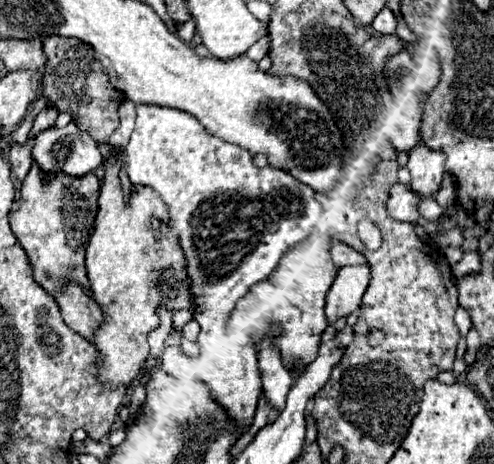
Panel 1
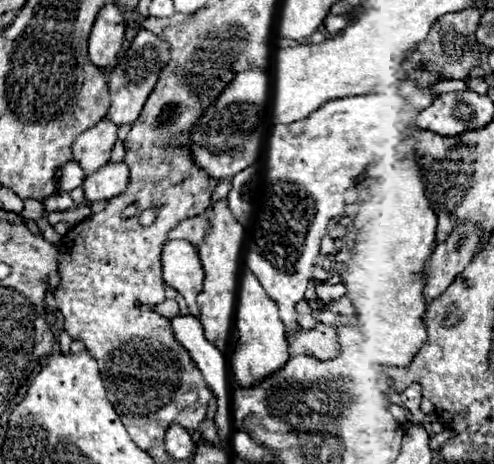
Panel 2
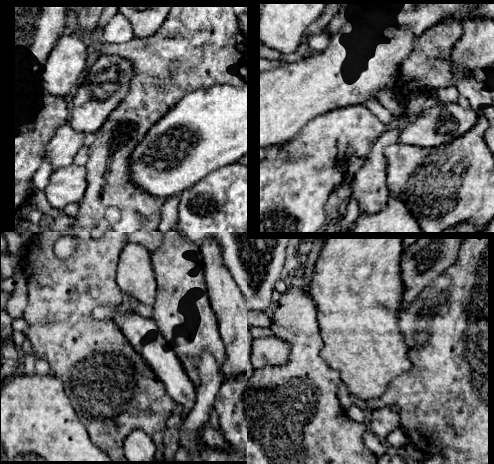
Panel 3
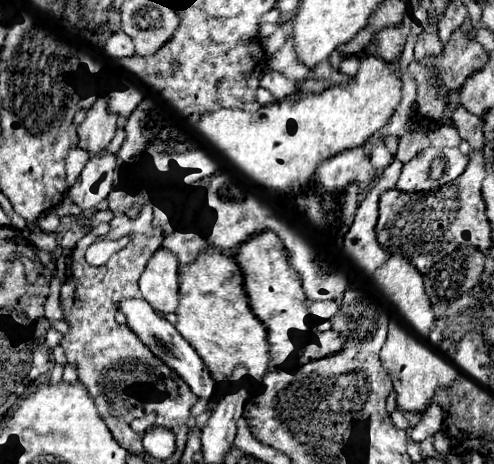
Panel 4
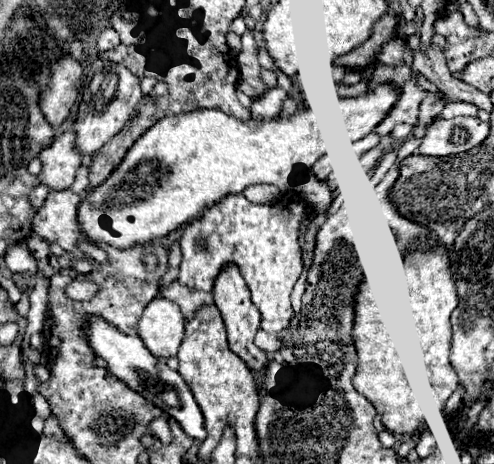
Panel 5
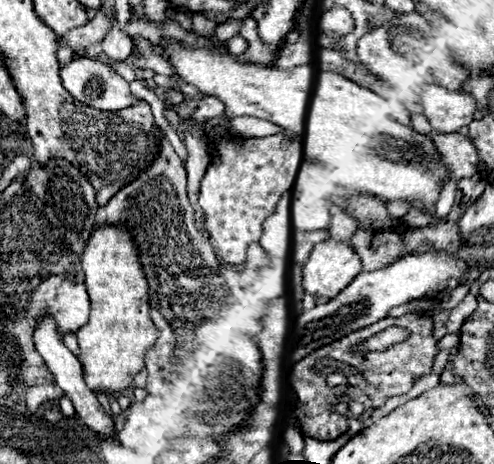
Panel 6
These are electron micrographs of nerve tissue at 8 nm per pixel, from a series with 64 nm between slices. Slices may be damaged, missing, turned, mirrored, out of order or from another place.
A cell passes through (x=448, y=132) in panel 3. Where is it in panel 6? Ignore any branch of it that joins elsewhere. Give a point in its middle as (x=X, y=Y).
(x=92, y=83)

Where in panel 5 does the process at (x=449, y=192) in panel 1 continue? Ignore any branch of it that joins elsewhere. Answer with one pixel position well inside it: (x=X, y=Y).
(x=37, y=199)

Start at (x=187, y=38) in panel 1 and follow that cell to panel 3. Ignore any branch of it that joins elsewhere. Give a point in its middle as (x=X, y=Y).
(x=317, y=43)

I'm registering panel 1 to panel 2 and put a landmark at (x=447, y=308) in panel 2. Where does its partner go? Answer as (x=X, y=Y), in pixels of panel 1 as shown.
(x=63, y=332)

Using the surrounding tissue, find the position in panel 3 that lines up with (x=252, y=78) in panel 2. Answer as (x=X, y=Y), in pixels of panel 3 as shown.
(x=201, y=97)

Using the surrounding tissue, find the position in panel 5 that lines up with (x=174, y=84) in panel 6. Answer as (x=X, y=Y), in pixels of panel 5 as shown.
(x=369, y=142)

